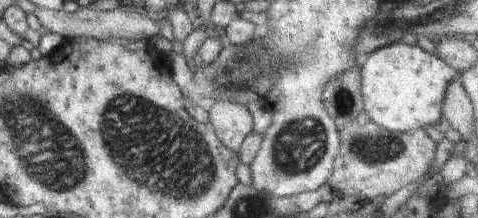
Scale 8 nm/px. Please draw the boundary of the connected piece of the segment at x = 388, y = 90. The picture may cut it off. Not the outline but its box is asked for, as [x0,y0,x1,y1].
[360,53,461,132]

